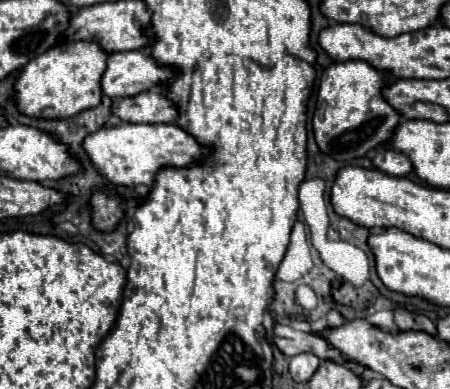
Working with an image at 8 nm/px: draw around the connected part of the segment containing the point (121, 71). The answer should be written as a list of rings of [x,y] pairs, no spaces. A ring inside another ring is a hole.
[[[146,51],[110,53],[106,71],[102,73],[102,93],[116,97],[132,97],[158,85],[158,81],[170,81],[172,69],[160,67]]]

